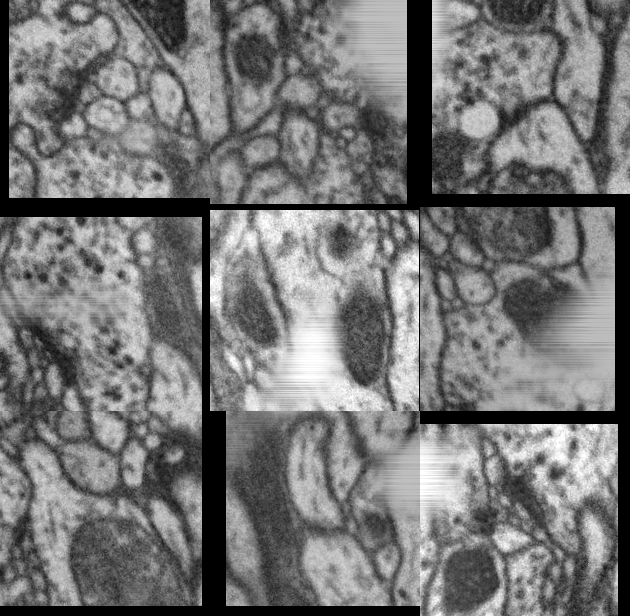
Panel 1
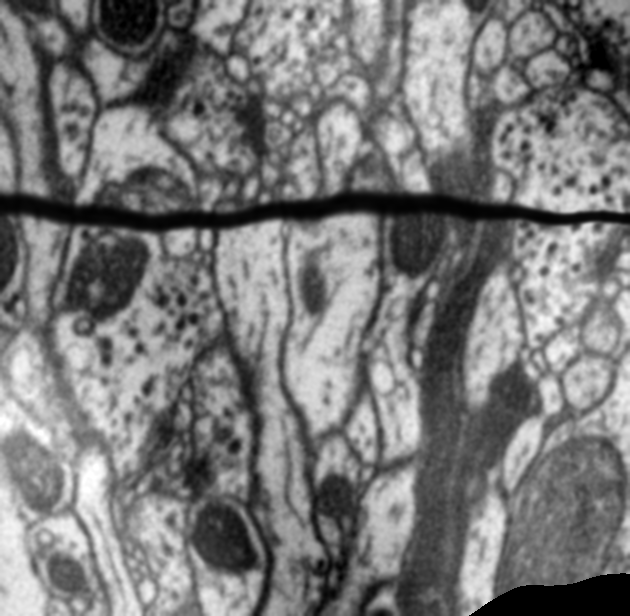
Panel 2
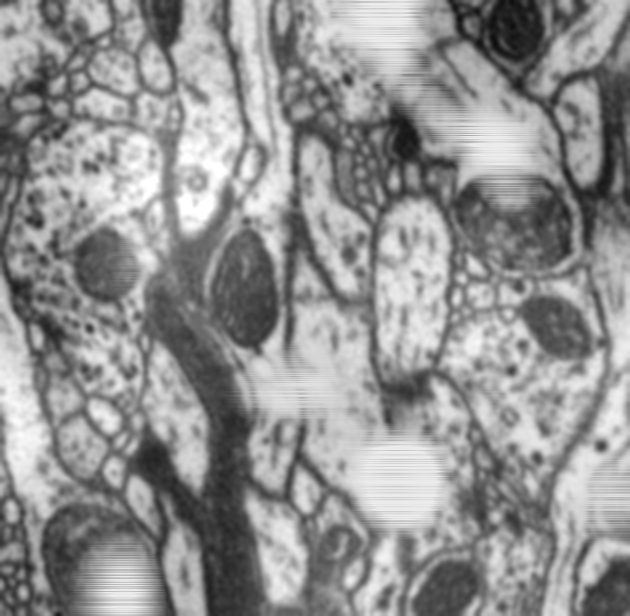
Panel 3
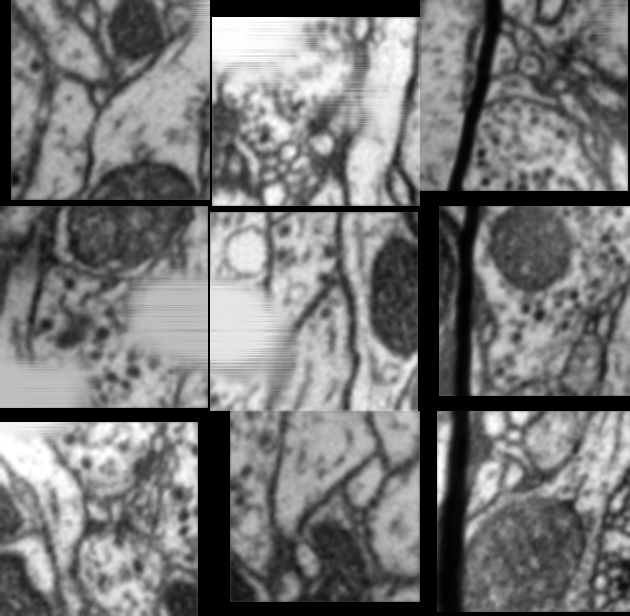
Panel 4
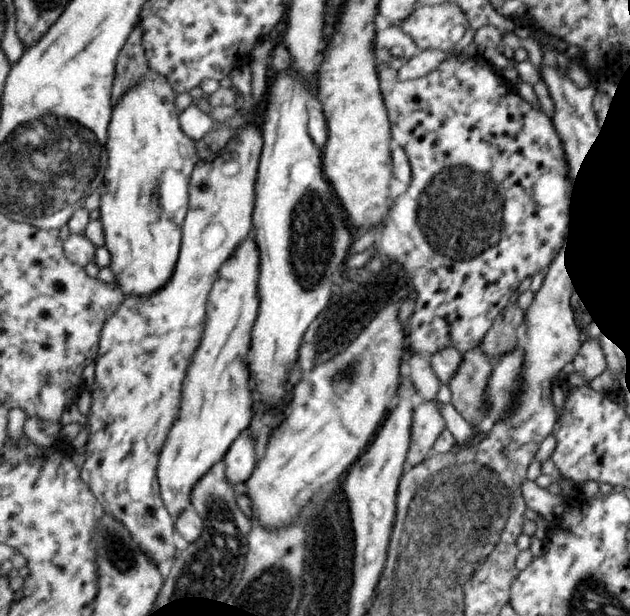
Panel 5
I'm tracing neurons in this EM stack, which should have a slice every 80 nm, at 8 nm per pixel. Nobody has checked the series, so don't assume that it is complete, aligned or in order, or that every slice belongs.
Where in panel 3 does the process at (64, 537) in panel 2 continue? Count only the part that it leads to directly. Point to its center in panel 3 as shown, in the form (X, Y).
(612, 578)

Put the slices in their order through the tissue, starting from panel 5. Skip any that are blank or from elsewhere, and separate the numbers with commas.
5, 4, 3, 2, 1

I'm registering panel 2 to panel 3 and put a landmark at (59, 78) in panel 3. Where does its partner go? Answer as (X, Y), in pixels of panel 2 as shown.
(589, 39)

